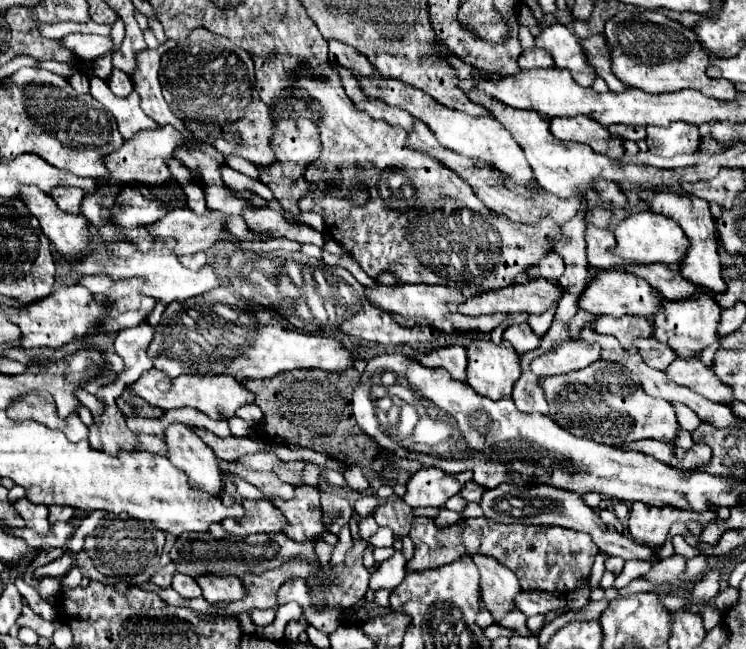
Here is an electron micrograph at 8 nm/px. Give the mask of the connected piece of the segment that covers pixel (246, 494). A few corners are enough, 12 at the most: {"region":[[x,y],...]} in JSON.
{"region":[[242,478],[234,486],[242,498],[258,498],[256,488]]}

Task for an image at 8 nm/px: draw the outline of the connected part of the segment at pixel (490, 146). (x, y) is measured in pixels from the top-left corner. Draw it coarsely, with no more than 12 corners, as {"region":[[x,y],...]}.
{"region":[[354,74],[362,90],[422,120],[436,140],[492,162],[526,186],[532,170],[494,118],[470,116],[430,94]]}

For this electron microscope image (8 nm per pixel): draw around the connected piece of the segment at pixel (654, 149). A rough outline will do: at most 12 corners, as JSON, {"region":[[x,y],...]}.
{"region":[[646,126],[652,154],[692,154],[700,148],[698,126]]}

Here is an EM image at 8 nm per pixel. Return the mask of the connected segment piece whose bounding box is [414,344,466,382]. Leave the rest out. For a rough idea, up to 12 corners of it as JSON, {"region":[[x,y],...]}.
{"region":[[444,346],[414,358],[466,382],[466,348]]}

